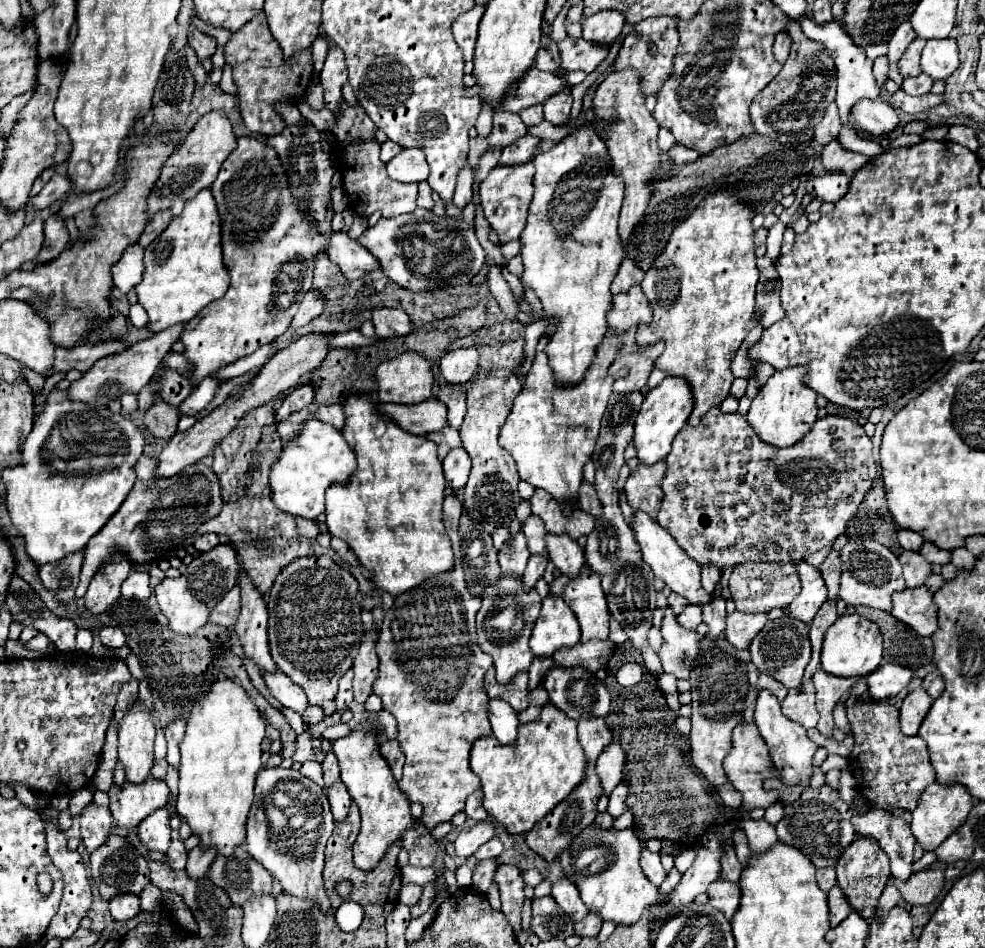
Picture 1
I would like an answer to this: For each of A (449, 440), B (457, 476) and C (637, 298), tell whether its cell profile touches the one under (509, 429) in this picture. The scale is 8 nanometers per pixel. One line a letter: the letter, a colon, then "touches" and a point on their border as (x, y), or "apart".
A: apart
B: apart
C: touches (615, 335)

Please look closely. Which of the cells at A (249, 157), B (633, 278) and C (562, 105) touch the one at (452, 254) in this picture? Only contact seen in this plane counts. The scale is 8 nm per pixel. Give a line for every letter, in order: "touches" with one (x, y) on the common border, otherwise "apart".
A: touches (369, 252)
B: apart
C: apart

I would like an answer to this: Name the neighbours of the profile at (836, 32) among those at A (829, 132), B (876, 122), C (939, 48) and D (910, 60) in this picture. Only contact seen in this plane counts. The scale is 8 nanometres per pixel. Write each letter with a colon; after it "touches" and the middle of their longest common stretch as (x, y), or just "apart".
A: touches (838, 113)
B: touches (861, 99)
C: apart
D: apart

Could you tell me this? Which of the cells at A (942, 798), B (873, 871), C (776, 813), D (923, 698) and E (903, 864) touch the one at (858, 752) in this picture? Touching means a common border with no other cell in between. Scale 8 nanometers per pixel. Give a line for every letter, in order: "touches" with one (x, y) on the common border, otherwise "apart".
A: touches (922, 793)
B: apart
C: apart
D: touches (900, 728)
E: touches (881, 808)

